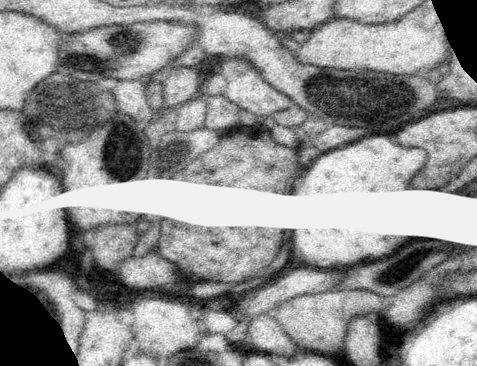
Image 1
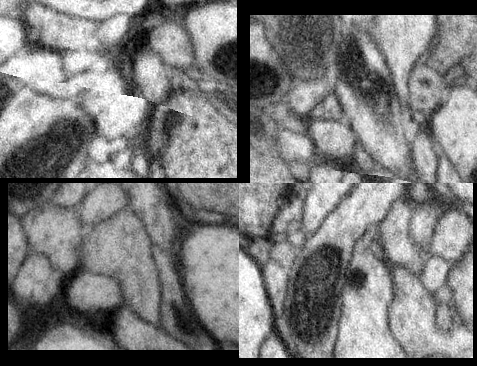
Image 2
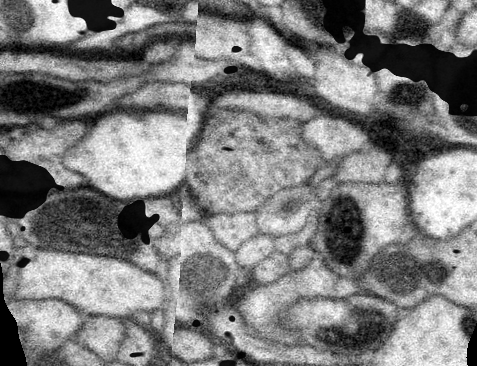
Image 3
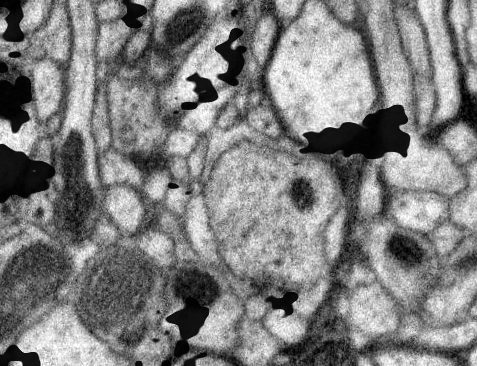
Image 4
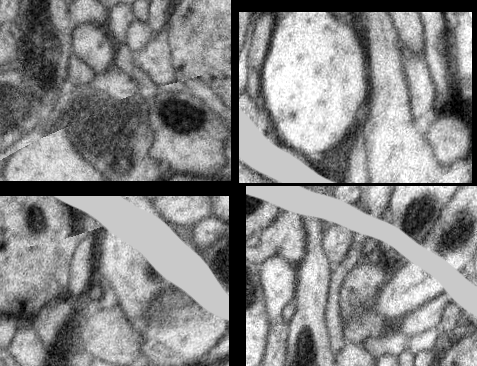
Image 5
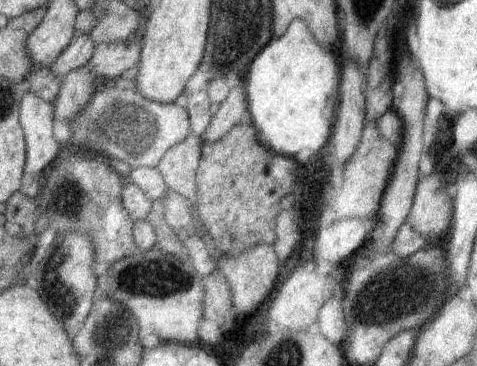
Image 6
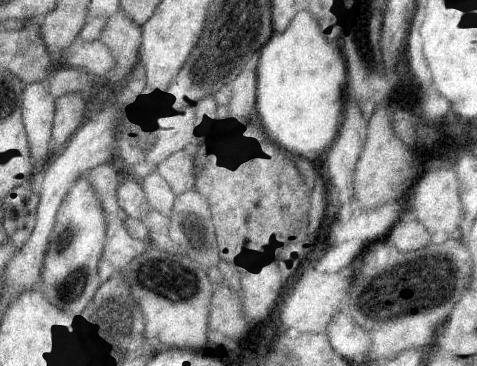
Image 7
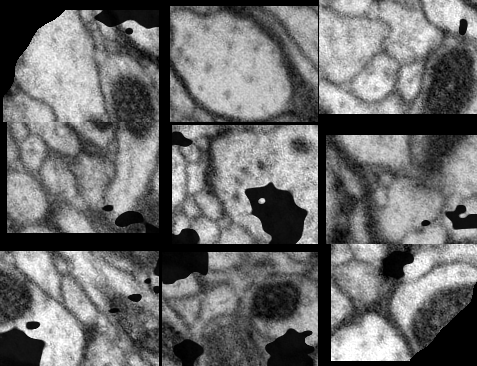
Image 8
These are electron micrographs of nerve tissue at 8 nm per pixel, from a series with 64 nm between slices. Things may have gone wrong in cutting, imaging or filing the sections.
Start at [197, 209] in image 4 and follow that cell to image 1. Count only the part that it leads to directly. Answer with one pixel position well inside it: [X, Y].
[190, 115]

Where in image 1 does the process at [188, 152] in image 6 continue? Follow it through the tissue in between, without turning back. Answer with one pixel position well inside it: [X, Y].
[222, 117]

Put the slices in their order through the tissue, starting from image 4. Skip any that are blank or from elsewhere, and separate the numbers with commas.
4, 5, 8, 2, 1, 7, 3, 6

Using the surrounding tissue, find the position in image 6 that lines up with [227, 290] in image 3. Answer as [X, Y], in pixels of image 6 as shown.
[119, 154]

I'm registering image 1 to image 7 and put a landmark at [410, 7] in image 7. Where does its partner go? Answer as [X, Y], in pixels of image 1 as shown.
[470, 286]

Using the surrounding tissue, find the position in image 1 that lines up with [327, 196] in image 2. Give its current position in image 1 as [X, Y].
[255, 93]

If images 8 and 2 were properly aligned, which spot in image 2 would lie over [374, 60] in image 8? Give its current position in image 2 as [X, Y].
[90, 225]

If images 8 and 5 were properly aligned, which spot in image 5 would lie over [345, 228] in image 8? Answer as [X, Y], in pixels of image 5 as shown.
[36, 306]

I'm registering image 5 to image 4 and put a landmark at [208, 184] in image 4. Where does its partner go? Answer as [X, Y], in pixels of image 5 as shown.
[170, 30]

